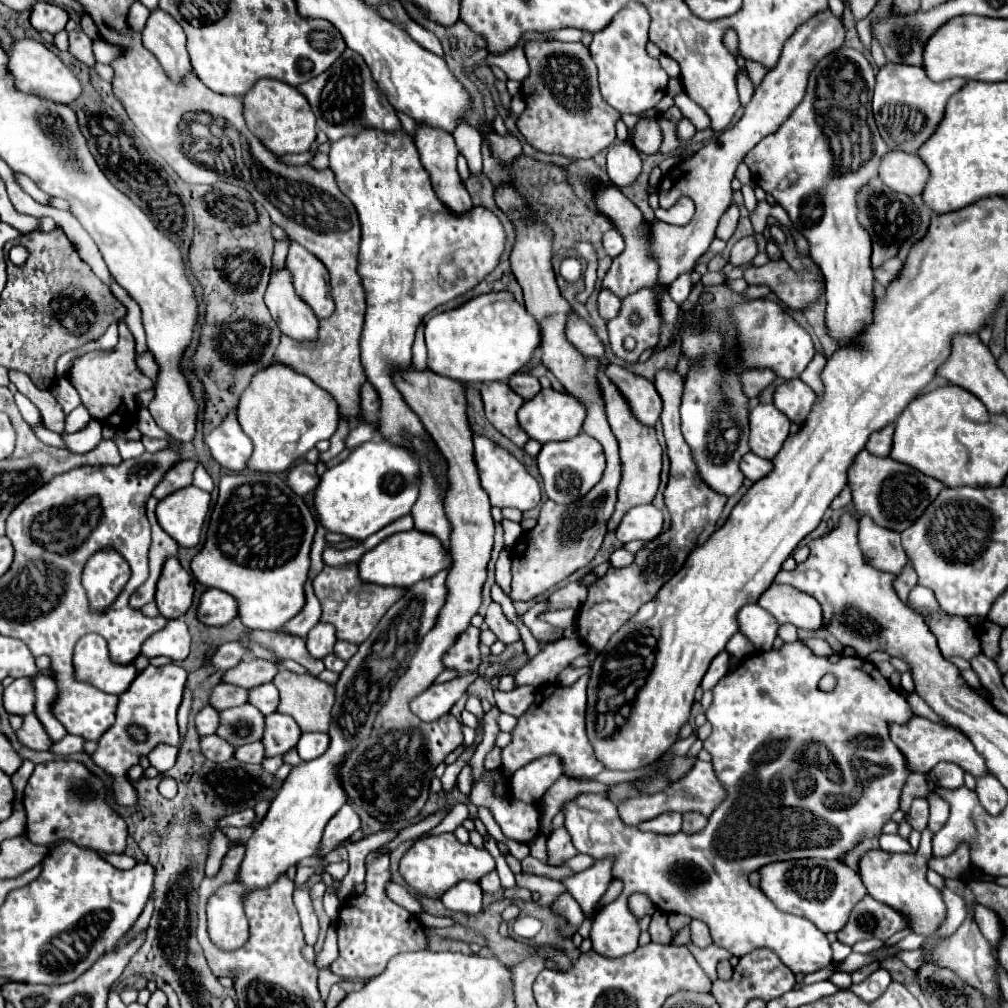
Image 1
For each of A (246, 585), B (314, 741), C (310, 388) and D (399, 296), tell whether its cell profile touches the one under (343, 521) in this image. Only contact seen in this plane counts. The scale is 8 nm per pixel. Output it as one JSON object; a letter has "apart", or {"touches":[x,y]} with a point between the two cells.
{"A":{"touches":[315,516]},"B":"apart","C":"apart","D":{"touches":[416,466]}}

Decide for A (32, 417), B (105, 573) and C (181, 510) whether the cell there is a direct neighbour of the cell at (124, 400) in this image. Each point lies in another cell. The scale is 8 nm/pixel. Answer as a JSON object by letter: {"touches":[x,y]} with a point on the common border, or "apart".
{"A":"apart","B":"apart","C":"apart"}

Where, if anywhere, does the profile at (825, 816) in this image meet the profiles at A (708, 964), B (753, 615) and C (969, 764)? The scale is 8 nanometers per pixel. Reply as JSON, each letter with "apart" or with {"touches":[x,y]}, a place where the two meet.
{"A":{"touches":[722,947]},"B":{"touches":[764,651]},"C":{"touches":[898,745]}}

